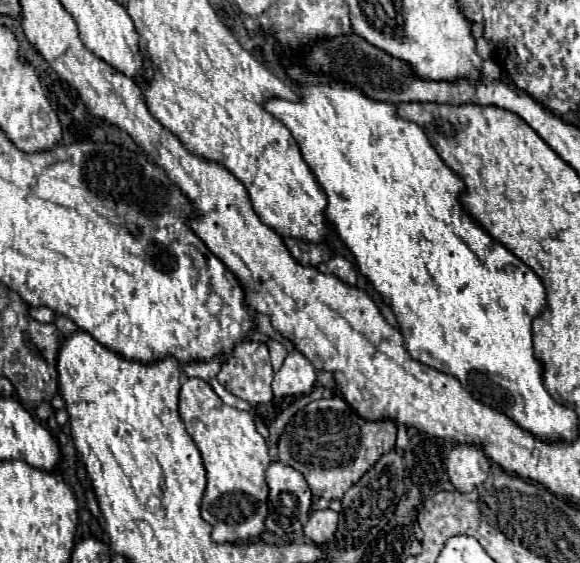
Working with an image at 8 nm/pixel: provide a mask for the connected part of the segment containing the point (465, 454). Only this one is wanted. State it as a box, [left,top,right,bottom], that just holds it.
[446,443,490,491]

